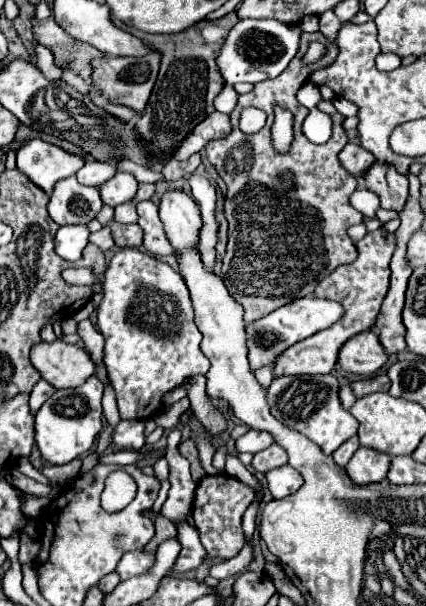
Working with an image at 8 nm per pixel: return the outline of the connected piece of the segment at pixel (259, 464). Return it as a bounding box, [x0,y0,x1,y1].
[251,444,287,474]

